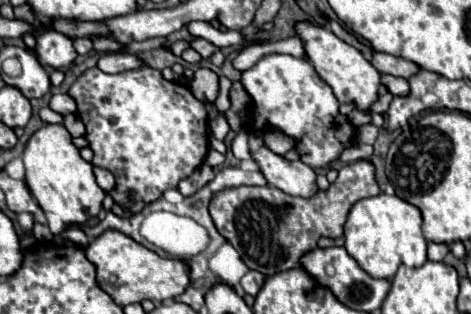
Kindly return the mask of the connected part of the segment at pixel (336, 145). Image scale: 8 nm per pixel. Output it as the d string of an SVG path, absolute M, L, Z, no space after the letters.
M266 55L252 69L242 73L242 87L250 95L248 129L250 131L278 131L294 141L294 149L312 169L330 169L340 159L342 151L354 143L354 125L346 117L346 133L340 115L340 101L332 93L332 87L324 83L312 69L308 59L296 59L292 55Z

